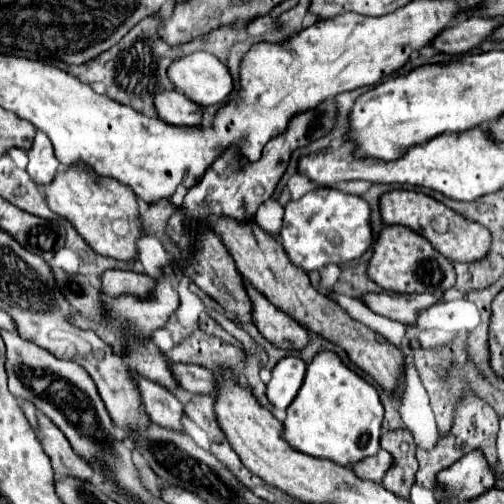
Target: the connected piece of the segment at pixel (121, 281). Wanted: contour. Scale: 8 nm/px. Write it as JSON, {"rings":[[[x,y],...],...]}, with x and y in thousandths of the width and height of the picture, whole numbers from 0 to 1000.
{"rings":[[[214,536],[198,548],[198,575],[206,587],[238,587],[246,579],[266,579],[266,587],[290,587],[298,579],[298,548],[270,544],[258,536]]]}

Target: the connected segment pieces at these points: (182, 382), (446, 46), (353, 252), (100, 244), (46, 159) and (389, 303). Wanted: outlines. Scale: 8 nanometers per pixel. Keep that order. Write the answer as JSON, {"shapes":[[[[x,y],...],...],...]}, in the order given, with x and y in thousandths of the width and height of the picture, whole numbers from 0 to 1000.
{"shapes":[[[[337,718],[337,734],[353,770],[373,782],[421,782],[429,770],[429,746],[405,726]]],[[[937,32],[929,40],[913,40],[909,48],[897,48],[877,60],[877,67],[861,71],[853,79],[853,91],[865,103],[877,107],[921,107],[948,91],[984,52],[992,52],[996,40],[988,36],[956,36],[956,32]]],[[[655,373],[619,377],[595,397],[579,397],[563,409],[556,472],[563,500],[575,508],[575,520],[607,540],[635,536],[651,524],[683,524],[655,516],[706,516],[738,484],[730,401],[714,389],[683,385]]],[[[135,333],[127,345],[111,349],[111,357],[107,357],[107,365],[99,365],[99,373],[83,373],[83,377],[87,377],[99,417],[111,421],[115,429],[131,433],[135,440],[143,440],[151,460],[190,504],[214,508],[226,516],[242,516],[242,520],[258,520],[258,516],[274,512],[270,484],[286,468],[286,460],[278,452],[278,421],[274,421],[270,389],[266,389],[266,381],[258,381],[258,373],[250,373],[246,365],[234,365],[230,357],[210,357],[210,365],[194,365],[194,357],[187,357],[187,349],[179,349],[179,341],[171,341],[171,333]]],[[[87,262],[71,266],[67,290],[56,298],[56,310],[60,310],[60,325],[56,325],[60,353],[79,369],[99,365],[107,357],[111,337],[115,337],[119,325],[111,317],[103,286],[99,286],[99,278]]],[[[722,583],[714,591],[738,619],[766,627],[774,635],[817,643],[825,635],[825,623],[841,611],[853,611],[869,599],[869,587],[861,583]]]]}

